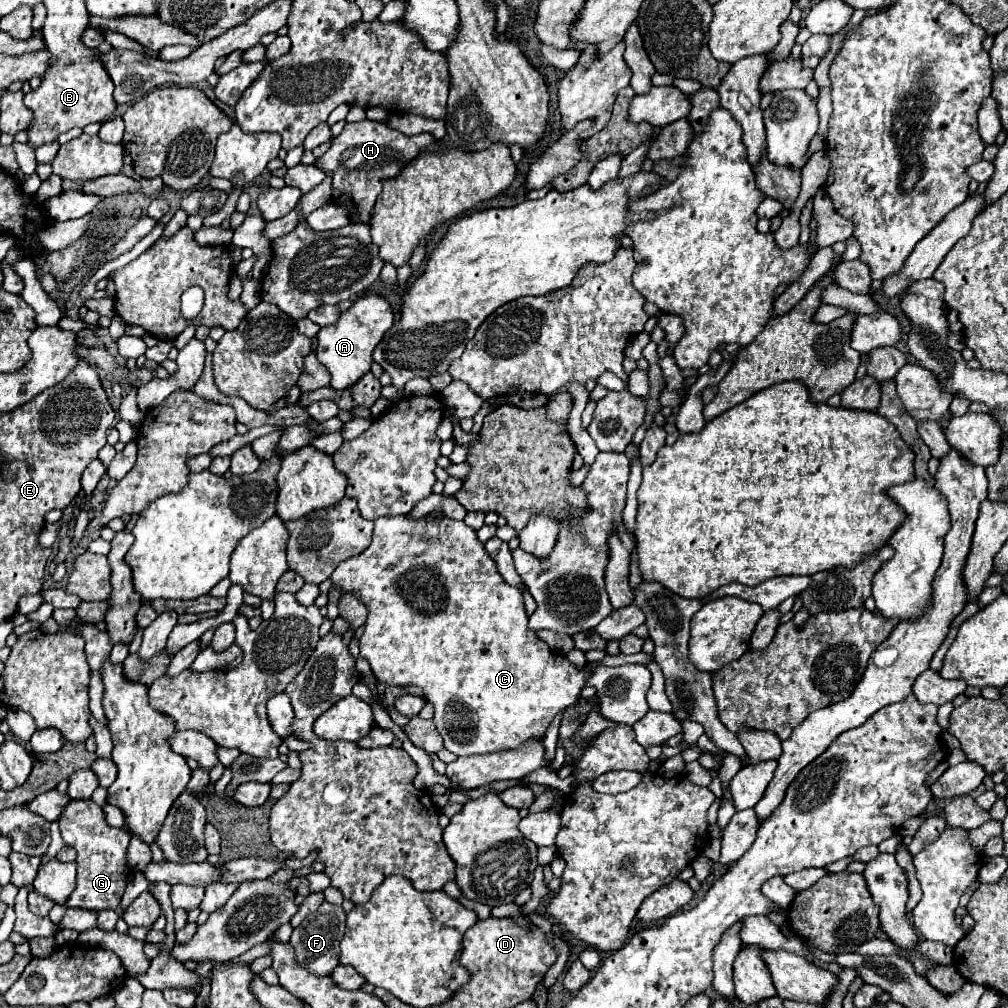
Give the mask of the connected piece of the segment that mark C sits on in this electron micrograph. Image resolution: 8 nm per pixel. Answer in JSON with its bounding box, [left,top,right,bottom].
[330,517,590,755]

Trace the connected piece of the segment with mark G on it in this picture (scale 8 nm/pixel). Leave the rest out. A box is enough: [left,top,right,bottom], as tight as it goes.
[60,801,132,911]

